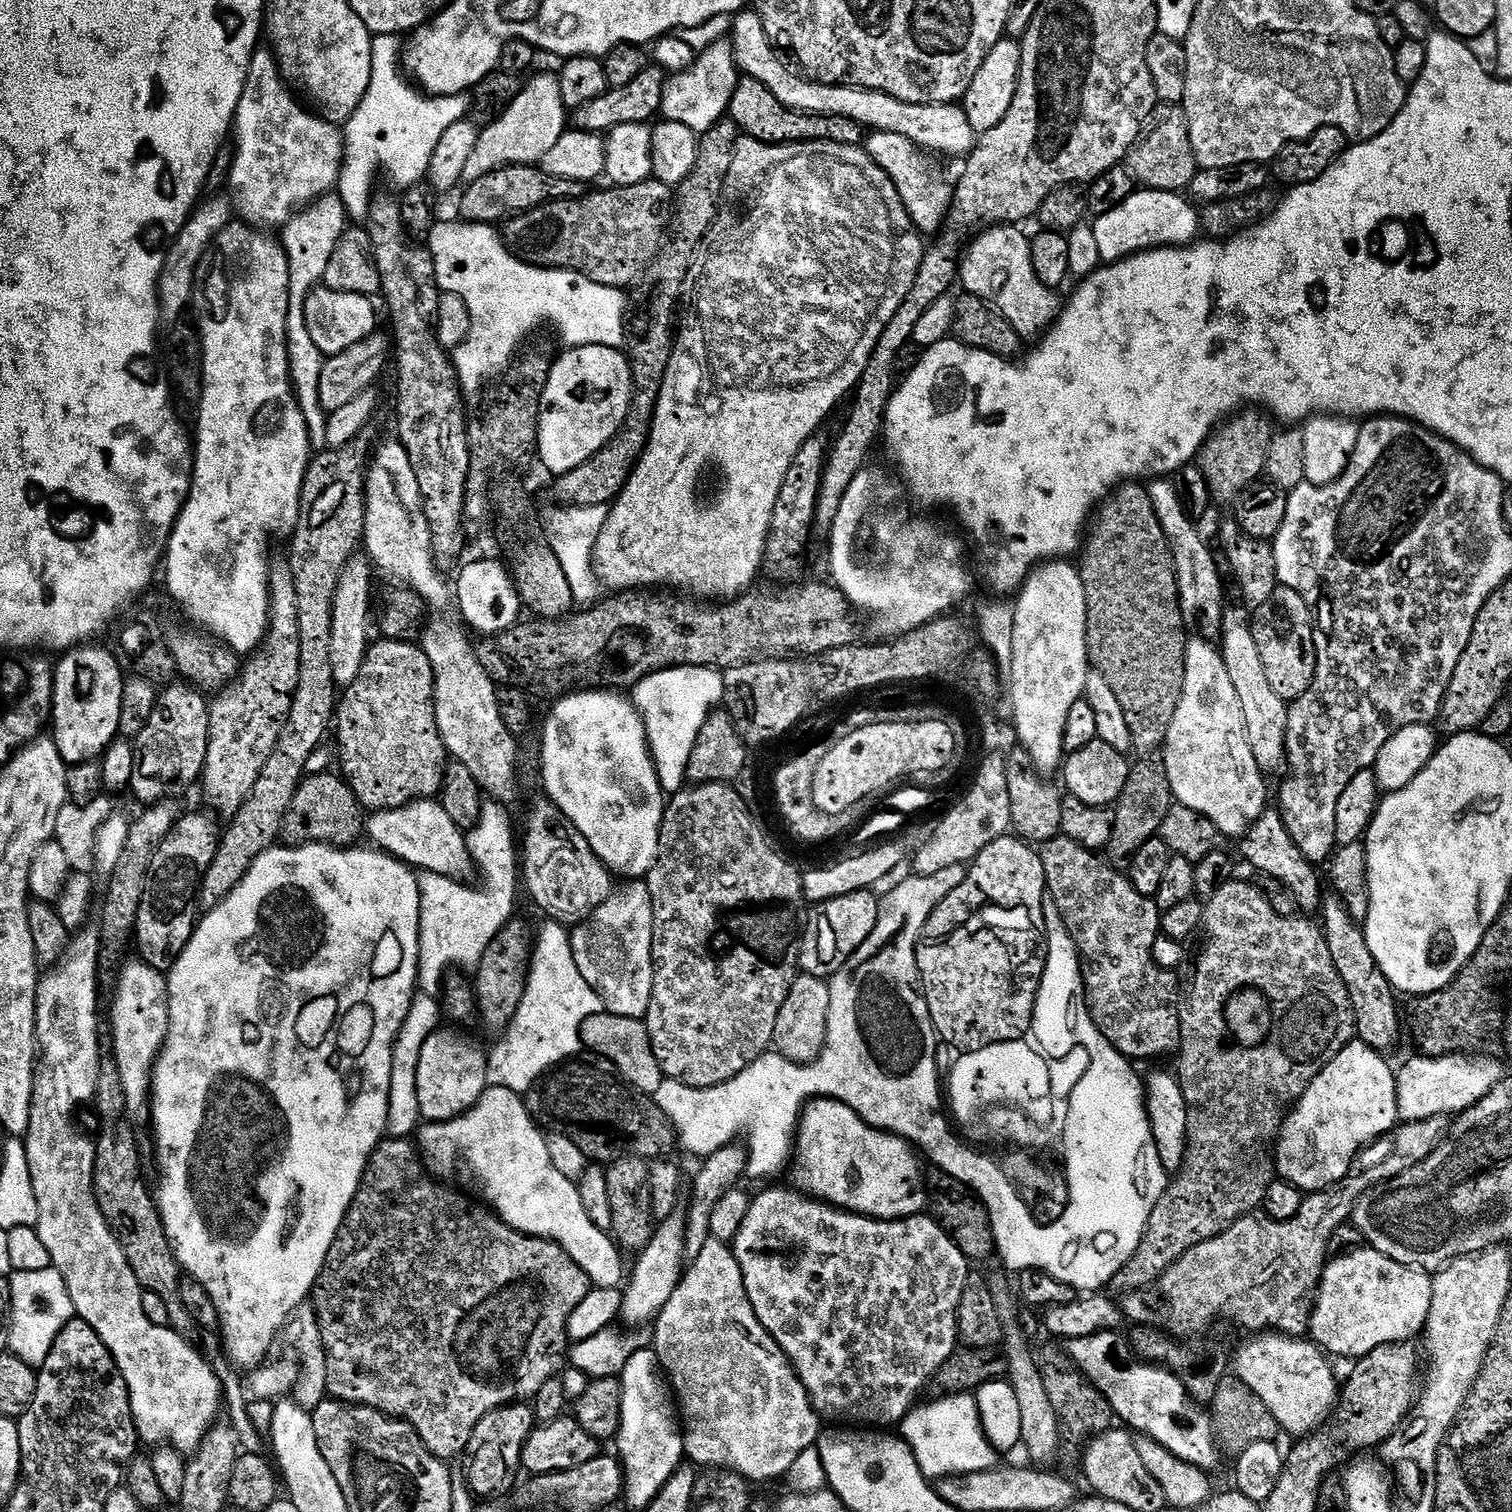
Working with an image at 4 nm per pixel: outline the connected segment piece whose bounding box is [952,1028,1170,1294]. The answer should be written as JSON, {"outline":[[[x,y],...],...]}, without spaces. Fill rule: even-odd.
{"outline":[[[1076,1028],[1076,1044],[1058,1044],[1058,1058],[1050,1058],[1050,1063],[1054,1074],[1052,1092],[1056,1092],[1056,1096],[1052,1096],[1052,1108],[1048,1108],[1048,1112],[1042,1112],[1040,1116],[1034,1116],[1030,1112],[1008,1112],[1008,1100],[980,1102],[974,1106],[974,1110],[970,1110],[970,1112],[974,1112],[974,1114],[970,1114],[970,1118],[962,1118],[962,1122],[966,1126],[962,1126],[958,1130],[966,1130],[966,1135],[957,1134],[952,1139],[952,1144],[956,1144],[956,1148],[960,1148],[960,1152],[964,1152],[964,1156],[976,1156],[976,1160],[988,1160],[988,1164],[992,1164],[992,1168],[996,1168],[996,1172],[1000,1172],[1000,1176],[1004,1176],[1004,1180],[1008,1180],[1008,1184],[1012,1184],[1012,1192],[1018,1192],[1016,1200],[1020,1200],[1020,1204],[1024,1204],[1024,1212],[1020,1212],[1020,1216],[1024,1216],[1024,1220],[1028,1220],[1028,1224],[1024,1224],[1024,1228],[1032,1228],[1032,1232],[1024,1232],[1024,1236],[1020,1236],[1020,1240],[1016,1240],[1016,1232],[1012,1232],[1012,1236],[1008,1236],[1008,1252],[998,1252],[1002,1263],[1008,1268],[1013,1268],[1013,1273],[1016,1274],[1025,1272],[1028,1268],[1037,1268],[1039,1272],[1045,1272],[1051,1277],[1058,1278],[1060,1282],[1065,1282],[1066,1285],[1070,1285],[1078,1292],[1092,1294],[1103,1289],[1100,1287],[1104,1284],[1105,1286],[1109,1285],[1113,1277],[1116,1276],[1116,1271],[1136,1253],[1137,1237],[1143,1233],[1158,1198],[1162,1198],[1162,1194],[1168,1188],[1170,1176],[1164,1171],[1162,1158],[1158,1158],[1158,1146],[1154,1142],[1154,1134],[1150,1130],[1148,1121],[1148,1111],[1144,1106],[1145,1091],[1142,1089],[1142,1080],[1136,1077],[1136,1072],[1132,1069],[1133,1061],[1129,1057],[1122,1055],[1099,1030]],[[1032,1151],[1057,1152],[1064,1159],[1064,1176],[1062,1173],[1056,1172],[1056,1168],[1052,1164],[1044,1165],[1039,1164],[1036,1160],[1028,1160],[1028,1152]]]}

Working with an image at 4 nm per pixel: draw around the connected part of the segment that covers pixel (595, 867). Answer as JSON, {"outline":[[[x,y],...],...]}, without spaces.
{"outline":[[[550,802],[536,804],[532,813],[528,816],[528,833],[522,840],[522,884],[528,887],[532,900],[557,922],[563,922],[568,926],[575,926],[592,916],[604,902],[606,902],[614,891],[613,873],[590,850],[586,838],[576,828],[573,828],[560,812]]]}

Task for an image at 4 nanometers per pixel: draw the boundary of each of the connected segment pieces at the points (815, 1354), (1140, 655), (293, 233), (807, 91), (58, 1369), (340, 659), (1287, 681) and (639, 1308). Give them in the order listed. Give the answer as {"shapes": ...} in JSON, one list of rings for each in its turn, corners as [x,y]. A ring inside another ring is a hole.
{"shapes":[[[[768,1188],[765,1192],[758,1193],[757,1196],[753,1195],[748,1206],[746,1220],[742,1222],[742,1228],[738,1230],[735,1240],[731,1241],[730,1244],[732,1253],[735,1254],[738,1266],[742,1270],[742,1282],[746,1286],[746,1294],[750,1298],[750,1306],[754,1306],[754,1314],[758,1314],[758,1318],[762,1322],[764,1329],[769,1332],[774,1338],[776,1345],[778,1345],[784,1352],[784,1355],[787,1356],[788,1362],[791,1364],[793,1371],[796,1372],[797,1378],[808,1392],[809,1402],[812,1403],[813,1411],[816,1412],[816,1415],[821,1421],[827,1422],[827,1420],[833,1420],[836,1424],[868,1424],[864,1426],[876,1426],[872,1424],[899,1425],[917,1403],[916,1395],[918,1395],[927,1384],[930,1384],[933,1377],[947,1365],[948,1359],[957,1351],[958,1333],[956,1331],[956,1315],[958,1314],[958,1302],[962,1298],[962,1290],[968,1284],[970,1261],[962,1254],[962,1250],[958,1250],[958,1246],[955,1242],[940,1229],[940,1225],[932,1219],[931,1215],[921,1214],[918,1216],[906,1216],[902,1220],[874,1220],[870,1216],[858,1216],[854,1212],[846,1212],[842,1208],[834,1208],[832,1205],[825,1204],[799,1190],[789,1188],[790,1189]]],[[[1125,482],[1104,497],[1087,525],[1078,567],[1086,590],[1086,642],[1091,667],[1100,672],[1110,690],[1114,690],[1114,698],[1118,698],[1122,714],[1126,714],[1126,726],[1130,726],[1133,749],[1137,753],[1140,751],[1141,757],[1151,757],[1163,749],[1168,727],[1178,706],[1184,681],[1186,617],[1180,611],[1172,551],[1143,483]]],[[[329,194],[315,201],[307,210],[292,217],[290,223],[282,229],[284,252],[288,256],[290,270],[290,286],[288,287],[288,317],[286,318],[286,338],[288,339],[288,369],[292,375],[292,391],[296,404],[300,407],[304,422],[308,427],[308,442],[311,451],[323,453],[327,447],[326,426],[328,416],[321,410],[318,398],[318,386],[322,382],[322,370],[326,359],[324,353],[314,346],[314,338],[310,338],[310,330],[306,326],[305,302],[312,289],[323,281],[326,266],[330,266],[330,254],[334,254],[334,246],[346,231],[346,213],[339,195]]],[[[741,10],[735,13],[732,24],[732,36],[730,35],[730,43],[732,53],[736,55],[736,67],[740,69],[744,76],[753,76],[758,82],[762,82],[762,86],[766,86],[770,90],[770,94],[774,94],[774,98],[778,98],[778,102],[782,102],[788,108],[794,108],[797,112],[811,112],[819,114],[825,118],[831,116],[841,116],[844,120],[853,120],[856,124],[865,124],[866,129],[875,130],[877,132],[889,132],[890,134],[902,134],[916,144],[921,150],[927,150],[929,153],[945,152],[948,156],[967,157],[972,149],[978,143],[978,134],[970,126],[970,122],[966,118],[963,107],[959,103],[955,104],[911,104],[910,102],[902,102],[898,98],[894,98],[885,92],[876,92],[872,88],[853,88],[843,84],[821,84],[815,79],[803,80],[800,76],[795,76],[782,61],[779,60],[777,49],[774,47],[774,41],[768,37],[766,30],[762,26],[762,18],[759,11]]],[[[73,1318],[58,1334],[46,1362],[39,1365],[36,1378],[36,1393],[32,1400],[116,1400],[116,1416],[124,1416],[124,1432],[128,1432],[128,1452],[135,1457],[138,1452],[138,1433],[132,1420],[132,1407],[128,1401],[128,1387],[110,1354],[110,1350],[98,1338],[98,1334],[85,1320]]],[[[355,556],[343,570],[335,591],[334,614],[331,622],[330,666],[331,674],[339,687],[350,688],[360,679],[365,654],[370,646],[368,640],[368,614],[372,578],[369,563]],[[370,569],[370,570],[369,570]]],[[[1277,586],[1270,594],[1270,598],[1266,598],[1266,602],[1262,602],[1262,606],[1251,613],[1250,623],[1254,642],[1258,646],[1258,654],[1262,658],[1262,666],[1266,670],[1266,678],[1270,678],[1270,687],[1274,694],[1278,694],[1278,698],[1286,702],[1308,695],[1308,688],[1316,677],[1316,643],[1312,633],[1314,617],[1300,593],[1294,588]]],[[[677,1210],[671,1216],[659,1221],[656,1233],[648,1240],[636,1269],[631,1269],[630,1279],[624,1292],[624,1304],[620,1307],[620,1316],[628,1324],[651,1325],[661,1310],[670,1302],[674,1290],[680,1285],[680,1278],[686,1271],[686,1257],[684,1255],[684,1226],[686,1216]]]]}

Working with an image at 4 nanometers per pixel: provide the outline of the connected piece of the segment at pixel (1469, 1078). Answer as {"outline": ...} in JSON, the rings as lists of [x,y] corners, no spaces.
{"outline":[[[1411,1057],[1406,1060],[1394,1076],[1396,1110],[1399,1119],[1404,1122],[1426,1120],[1444,1112],[1459,1114],[1481,1100],[1506,1075],[1505,1065],[1494,1064],[1489,1059],[1476,1060],[1475,1064],[1465,1064],[1459,1059],[1423,1061],[1419,1057]]]}

